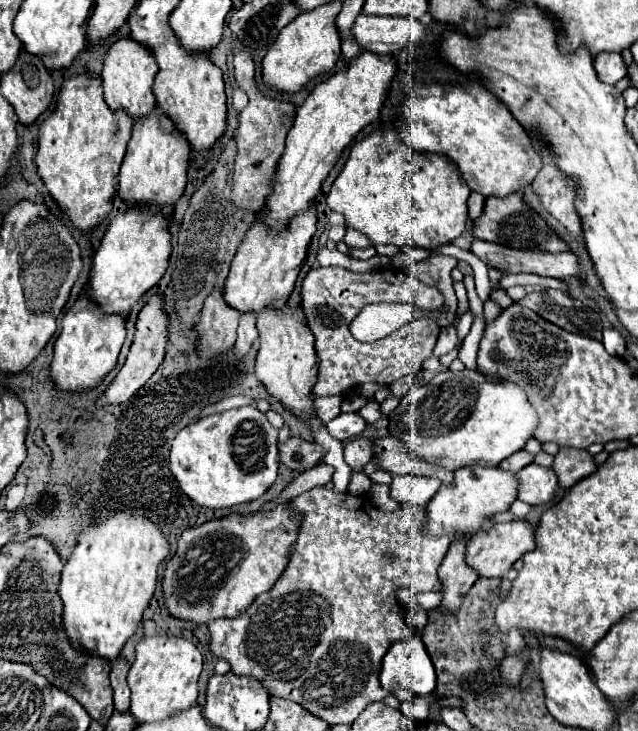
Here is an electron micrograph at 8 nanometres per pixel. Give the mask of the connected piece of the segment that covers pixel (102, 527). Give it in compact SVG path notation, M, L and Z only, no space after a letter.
M113 511L81 531L59 583L65 629L79 651L107 659L121 653L155 593L157 569L167 555L167 537L145 515Z

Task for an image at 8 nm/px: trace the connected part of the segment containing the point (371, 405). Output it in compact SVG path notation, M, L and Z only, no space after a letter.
M371 399L367 405L363 405L359 409L359 415L367 421L367 423L375 423L381 419L381 411L379 411L379 403L375 399Z

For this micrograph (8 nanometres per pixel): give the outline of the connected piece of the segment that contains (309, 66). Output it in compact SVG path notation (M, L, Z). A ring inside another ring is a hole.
M331 1L325 5L319 5L311 11L303 11L285 25L275 39L275 43L269 47L267 55L263 57L263 81L283 93L299 91L307 81L313 77L333 69L337 57L341 55L341 37L337 31L337 15L341 13L343 3Z

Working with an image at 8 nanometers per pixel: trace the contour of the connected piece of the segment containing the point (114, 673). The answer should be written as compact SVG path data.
M125 657L115 659L115 667L111 669L111 687L115 693L115 709L127 711L129 709L129 685L127 685L127 673L129 673L129 661Z

